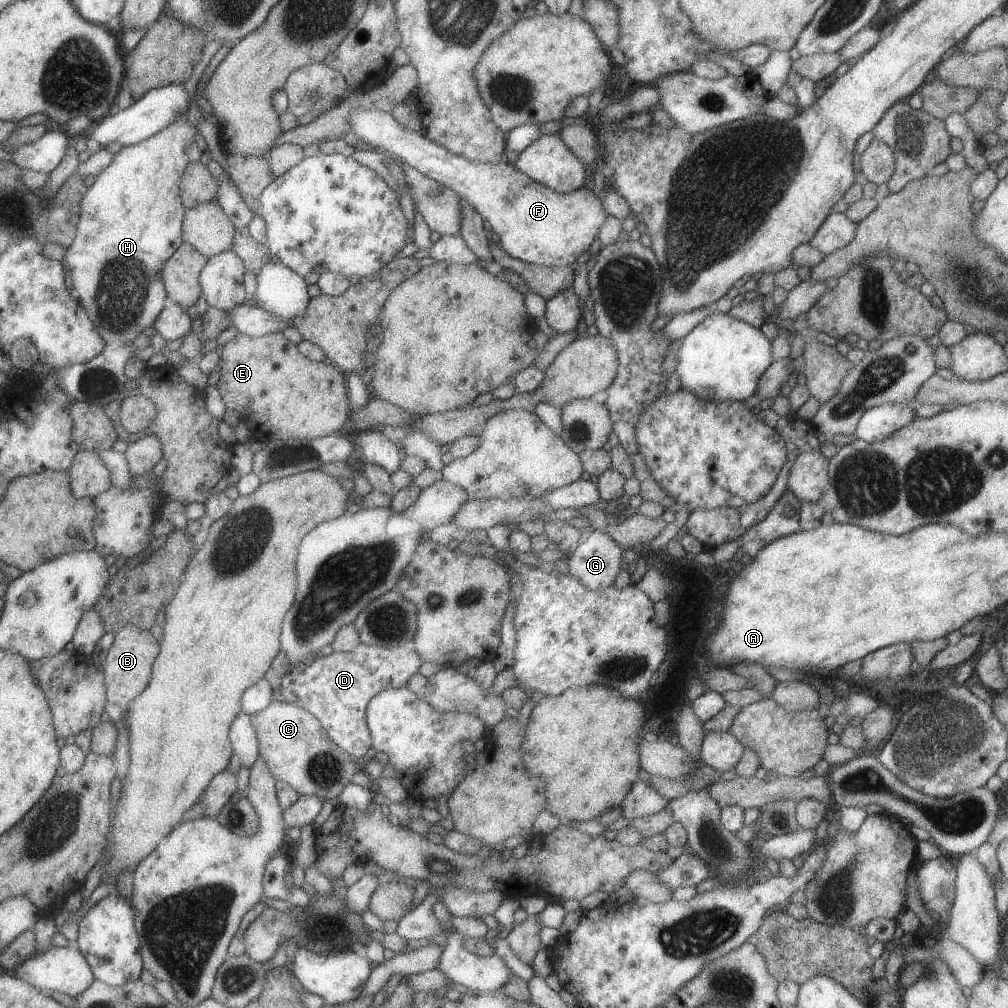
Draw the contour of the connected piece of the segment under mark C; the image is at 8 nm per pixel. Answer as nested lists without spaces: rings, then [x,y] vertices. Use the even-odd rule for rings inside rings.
[[[273,698],[263,710],[251,715],[251,722],[257,736],[258,754],[269,768],[269,774],[275,782],[287,784],[299,795],[315,795],[324,800],[335,798],[350,783],[351,777],[361,765],[327,738],[325,730],[313,714],[295,704]]]

